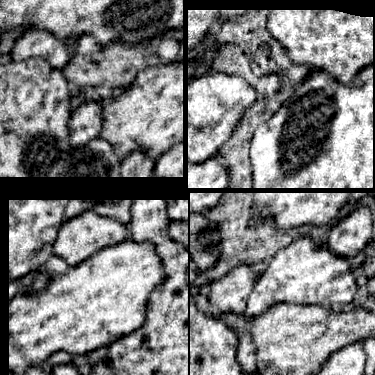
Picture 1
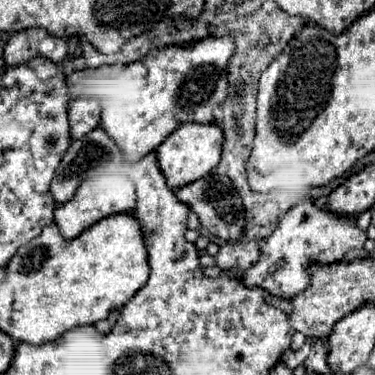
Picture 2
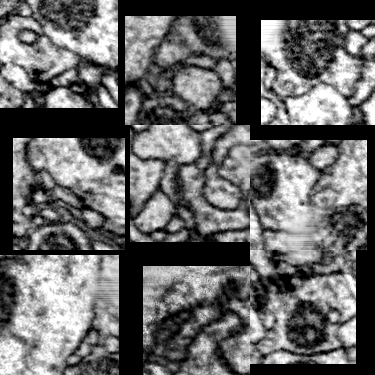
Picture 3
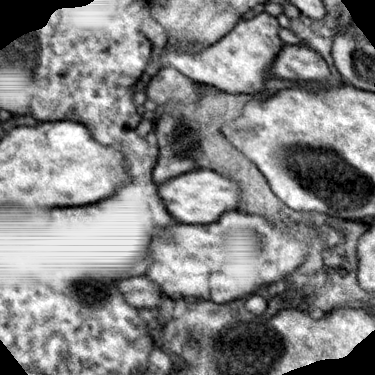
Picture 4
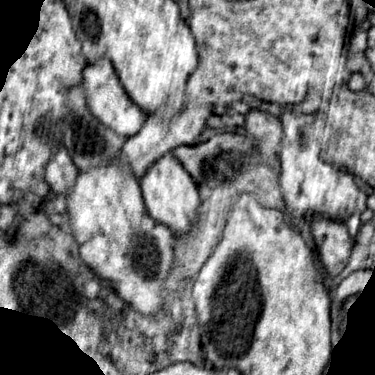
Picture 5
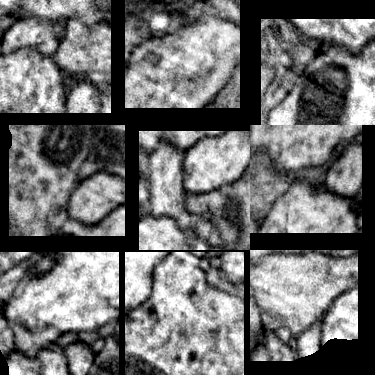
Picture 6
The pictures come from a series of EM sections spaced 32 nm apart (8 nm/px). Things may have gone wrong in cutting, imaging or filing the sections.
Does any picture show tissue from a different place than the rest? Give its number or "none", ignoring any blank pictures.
3

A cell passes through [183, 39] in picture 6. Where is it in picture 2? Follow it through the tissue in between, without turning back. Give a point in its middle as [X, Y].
[171, 86]

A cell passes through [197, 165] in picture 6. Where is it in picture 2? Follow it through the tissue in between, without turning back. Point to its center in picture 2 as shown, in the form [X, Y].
[191, 151]

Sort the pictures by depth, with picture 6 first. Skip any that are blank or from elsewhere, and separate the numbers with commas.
6, 1, 4, 5, 2

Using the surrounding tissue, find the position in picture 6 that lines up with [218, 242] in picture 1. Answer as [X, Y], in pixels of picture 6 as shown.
[243, 217]

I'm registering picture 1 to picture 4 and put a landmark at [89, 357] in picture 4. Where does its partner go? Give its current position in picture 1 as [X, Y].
[2, 102]

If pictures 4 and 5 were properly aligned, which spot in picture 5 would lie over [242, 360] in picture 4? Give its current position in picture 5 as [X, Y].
[33, 294]

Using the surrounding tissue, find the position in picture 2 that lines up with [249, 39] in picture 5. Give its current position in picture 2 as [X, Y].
[183, 324]

